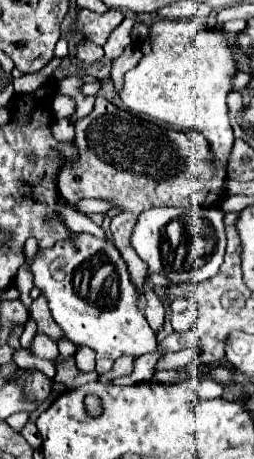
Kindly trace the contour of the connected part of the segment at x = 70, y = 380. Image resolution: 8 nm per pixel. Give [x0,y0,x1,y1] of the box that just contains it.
[54,357,98,389]

